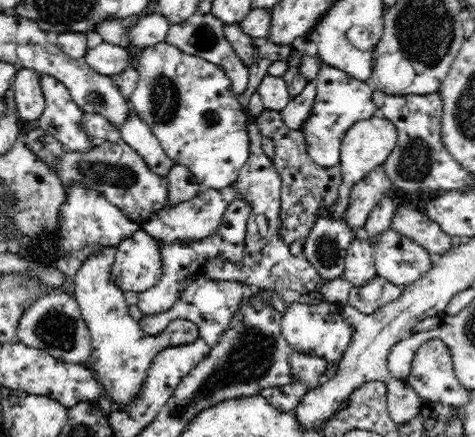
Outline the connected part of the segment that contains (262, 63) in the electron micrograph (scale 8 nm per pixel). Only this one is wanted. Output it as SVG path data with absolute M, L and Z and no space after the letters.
M237 23L226 25L224 35L249 71L247 90L243 96L238 96L241 105L246 109L250 96L257 90L263 77L268 75L269 66L277 60L286 60L293 47L292 45L272 44L268 38L253 38L247 35Z

